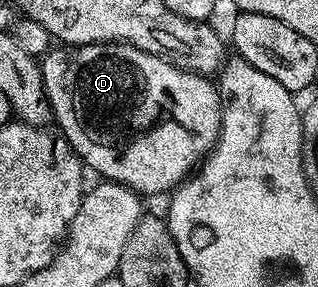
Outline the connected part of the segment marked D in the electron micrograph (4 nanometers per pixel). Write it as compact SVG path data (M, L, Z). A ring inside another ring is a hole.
M76 44L73 46L58 46L46 53L40 60L44 90L50 103L53 123L58 123L57 131L65 136L83 165L94 172L99 172L102 180L111 180L113 184L123 184L143 197L169 194L187 179L205 160L206 155L214 148L222 129L222 97L213 79L198 76L195 72L186 72L176 67L172 62L160 58L156 54L148 54L131 44Z

